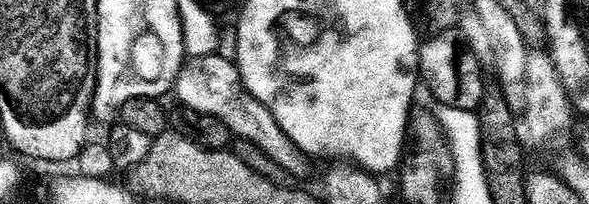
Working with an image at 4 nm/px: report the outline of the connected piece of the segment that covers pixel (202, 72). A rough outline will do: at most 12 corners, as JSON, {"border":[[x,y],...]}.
{"border":[[212,53],[186,60],[173,91],[219,119],[297,179],[311,163],[238,68]]}

